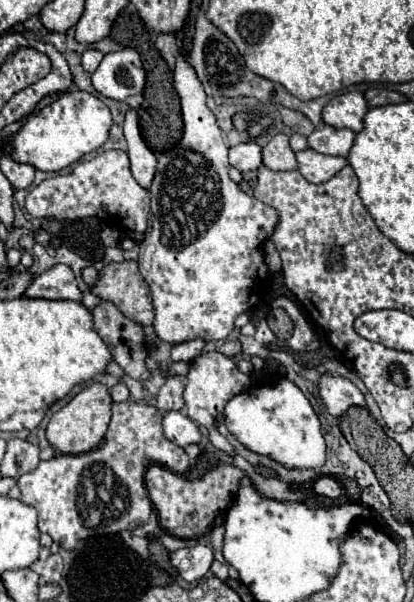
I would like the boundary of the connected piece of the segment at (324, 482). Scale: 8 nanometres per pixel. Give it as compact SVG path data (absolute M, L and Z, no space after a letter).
M321 475L313 481L313 487L311 491L315 495L321 495L321 497L329 497L329 499L339 499L341 495L341 485L333 479L333 477L327 477L327 475Z

